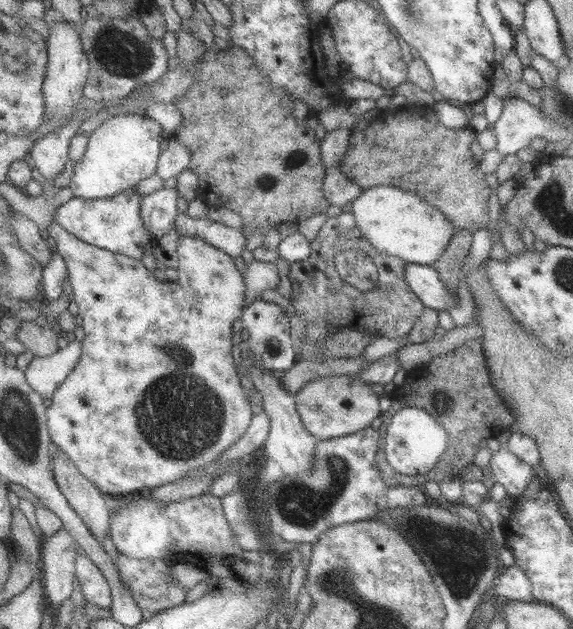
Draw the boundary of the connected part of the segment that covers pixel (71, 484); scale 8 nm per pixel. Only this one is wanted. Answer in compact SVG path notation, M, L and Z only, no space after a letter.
M57 447L53 451L52 469L56 487L102 546L102 539L109 532L112 517L103 501L103 493L84 478L75 464Z

